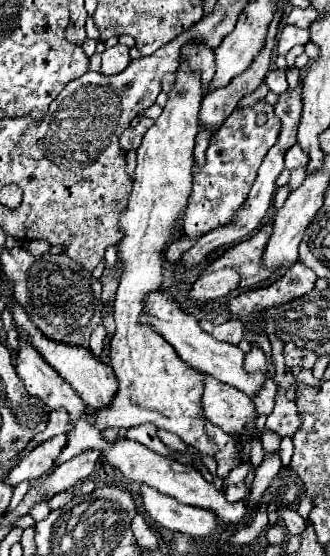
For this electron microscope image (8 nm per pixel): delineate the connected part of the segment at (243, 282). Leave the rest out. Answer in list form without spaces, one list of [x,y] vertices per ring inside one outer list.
[[[272,224],[262,226],[252,238],[228,248],[220,258],[216,258],[212,264],[208,264],[208,268],[200,274],[208,274],[208,272],[214,272],[220,268],[236,268],[240,274],[238,290],[246,290],[246,288],[260,284],[262,280],[266,280],[270,276],[268,270],[260,268],[260,256],[262,256],[262,250],[264,250],[270,234],[272,234]]]

